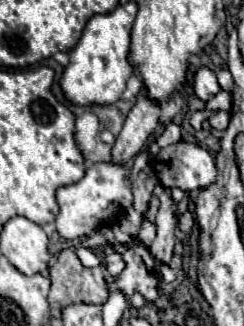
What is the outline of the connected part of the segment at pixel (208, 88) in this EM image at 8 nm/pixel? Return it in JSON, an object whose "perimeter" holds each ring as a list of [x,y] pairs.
{"perimeter":[[[206,67],[198,69],[198,71],[196,71],[196,77],[194,77],[194,91],[196,91],[196,95],[198,95],[202,101],[212,99],[212,97],[220,91],[220,85],[218,85],[216,75],[214,75],[210,69],[206,69]]]}

